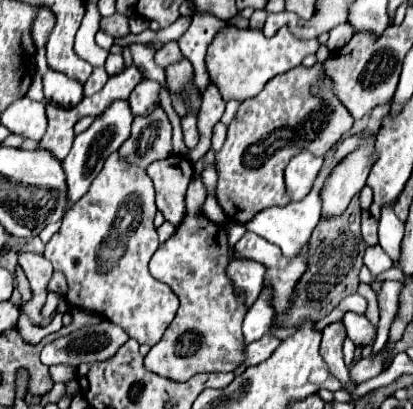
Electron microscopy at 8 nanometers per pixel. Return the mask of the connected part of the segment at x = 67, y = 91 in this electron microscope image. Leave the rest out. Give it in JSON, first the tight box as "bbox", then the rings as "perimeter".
{"bbox":[35,52,83,106],"perimeter":[[[39,52],[35,54],[37,58],[37,72],[43,76],[43,88],[45,88],[45,102],[47,104],[57,104],[57,106],[75,106],[81,102],[83,98],[83,86],[61,74],[61,72],[53,72],[47,68],[47,62],[45,62],[45,52]]]}

